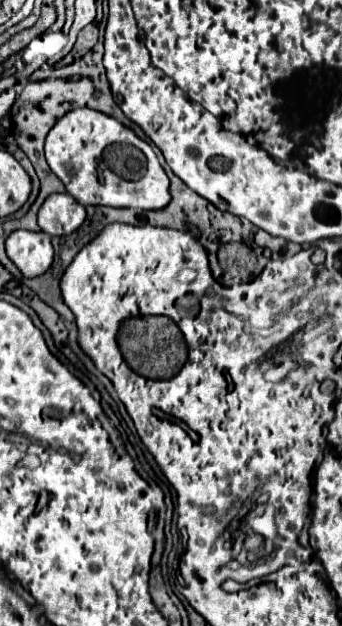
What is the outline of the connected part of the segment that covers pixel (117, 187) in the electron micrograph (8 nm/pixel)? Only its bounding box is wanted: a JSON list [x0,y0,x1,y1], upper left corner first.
[46,108,170,210]

